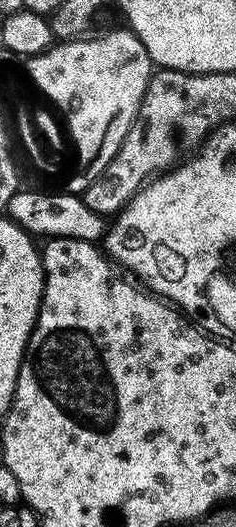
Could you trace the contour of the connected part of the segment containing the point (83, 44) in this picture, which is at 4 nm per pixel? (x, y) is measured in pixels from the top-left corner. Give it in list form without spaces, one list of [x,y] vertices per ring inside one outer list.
[[[122,30],[59,41],[26,60],[30,82],[43,83],[43,91],[55,95],[55,99],[71,111],[71,131],[75,131],[79,155],[83,155],[83,163],[87,163],[87,179],[69,177],[65,180],[66,190],[72,195],[82,196],[83,191],[106,172],[109,161],[117,149],[121,149],[121,141],[125,141],[137,117],[153,74],[145,45],[134,31]]]

